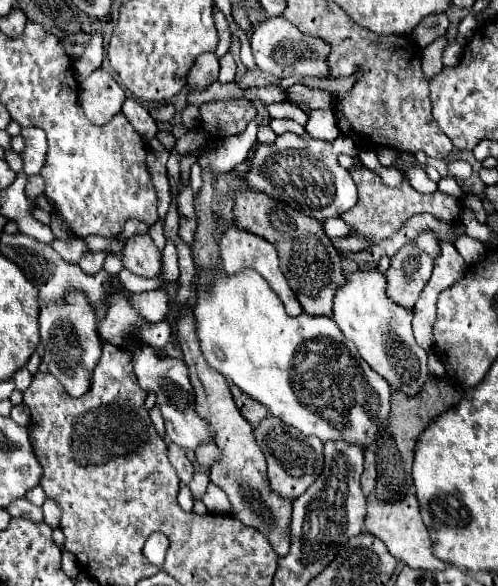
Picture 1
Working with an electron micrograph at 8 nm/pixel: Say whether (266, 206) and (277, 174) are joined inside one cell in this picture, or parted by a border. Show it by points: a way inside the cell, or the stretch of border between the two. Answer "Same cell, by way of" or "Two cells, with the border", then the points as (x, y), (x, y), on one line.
Two cells, with the border (242, 181), (249, 188), (255, 189), (257, 192), (267, 193), (267, 196), (284, 201), (290, 207), (302, 211), (308, 217), (313, 217), (323, 222)

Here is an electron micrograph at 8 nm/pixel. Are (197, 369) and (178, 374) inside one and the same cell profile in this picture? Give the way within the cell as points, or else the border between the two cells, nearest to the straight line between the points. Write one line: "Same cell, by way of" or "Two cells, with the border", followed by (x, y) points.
Two cells, with the border (183, 360), (187, 365), (188, 377), (194, 390), (196, 413), (211, 425), (210, 429), (213, 429), (214, 442)

